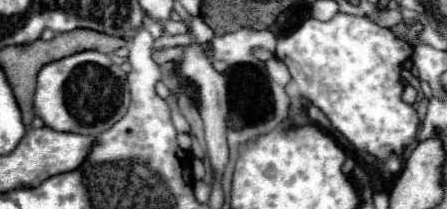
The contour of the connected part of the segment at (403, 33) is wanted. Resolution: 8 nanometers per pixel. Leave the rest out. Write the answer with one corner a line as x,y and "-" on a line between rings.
400,21
398,25
390,27
390,31
392,31
398,39
406,41
406,43
412,47
414,41
416,41
416,39
420,37
420,33
422,33
422,25
420,25
420,23
404,23
404,21

